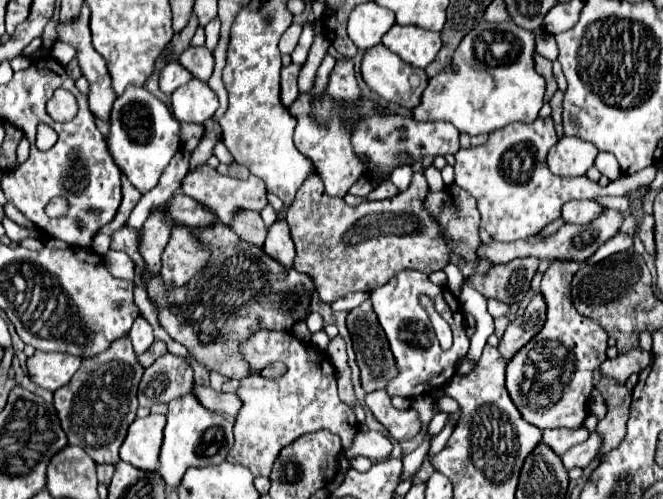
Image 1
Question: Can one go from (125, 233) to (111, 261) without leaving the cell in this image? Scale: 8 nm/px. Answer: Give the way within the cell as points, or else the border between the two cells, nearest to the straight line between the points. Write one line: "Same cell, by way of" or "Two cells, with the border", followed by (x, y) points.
Two cells, with the border (110, 249), (126, 252), (131, 257), (131, 260), (135, 263), (138, 272)

